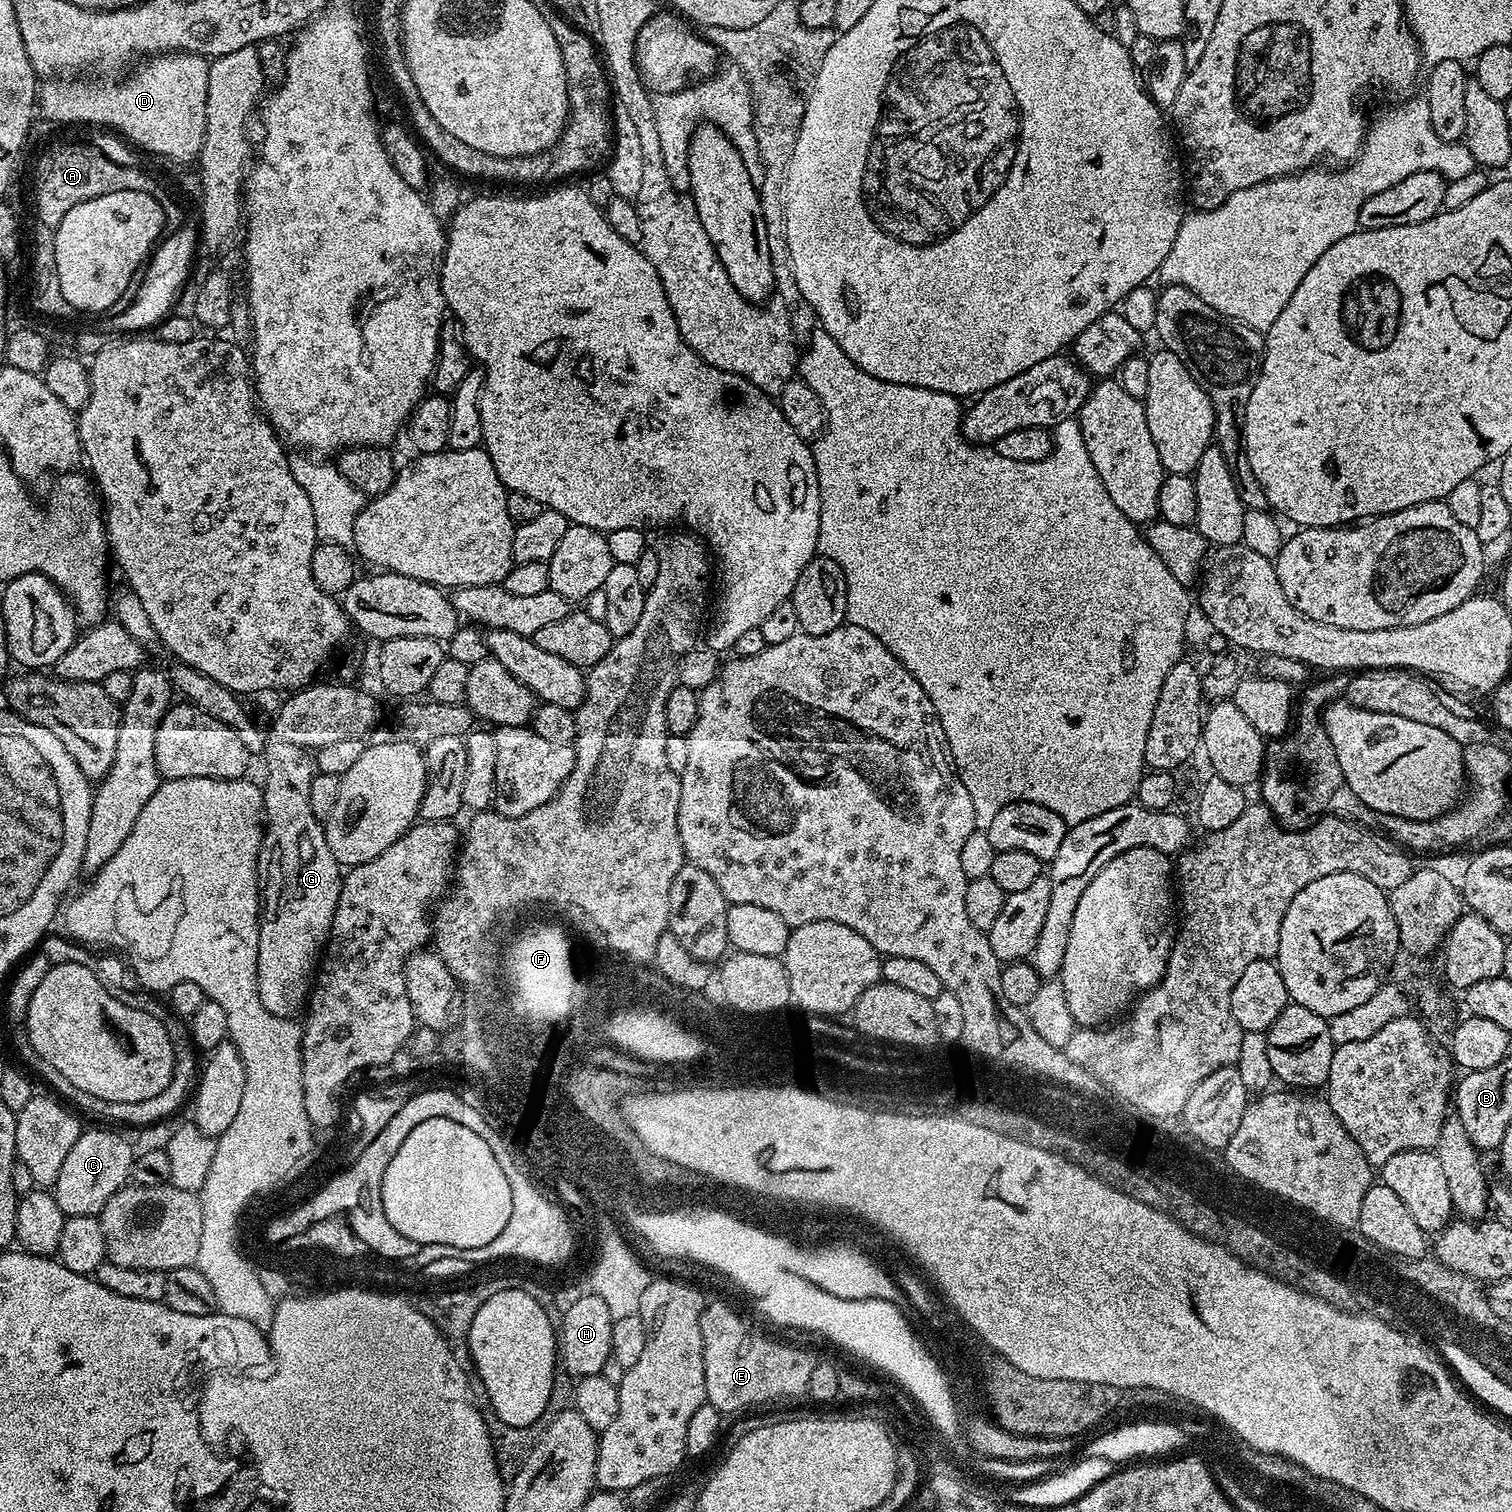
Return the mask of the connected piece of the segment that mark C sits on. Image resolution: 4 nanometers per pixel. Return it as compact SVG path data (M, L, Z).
M100 1126L104 1128L92 1128L89 1130L81 1131L80 1137L78 1138L78 1142L74 1142L74 1147L70 1149L70 1155L66 1158L66 1163L62 1165L62 1171L58 1173L58 1178L56 1179L54 1185L54 1195L56 1201L58 1202L58 1206L64 1212L65 1217L70 1216L99 1216L102 1209L106 1206L106 1202L110 1202L110 1198L114 1198L114 1194L119 1188L124 1187L125 1184L129 1183L131 1174L132 1174L132 1162L134 1159L134 1151L132 1152L132 1148L127 1144L126 1141L123 1140L122 1137L119 1136L116 1132L111 1132L108 1129L108 1126Z

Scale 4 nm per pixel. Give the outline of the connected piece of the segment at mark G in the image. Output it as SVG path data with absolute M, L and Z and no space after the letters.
M274 736L266 741L262 761L266 764L267 776L262 782L265 827L257 864L261 887L257 1000L270 1014L292 1018L307 1003L321 950L327 943L329 930L332 929L343 877L340 865L330 853L323 823L310 809L310 783L316 771L309 751L295 746L294 743L282 742Z

